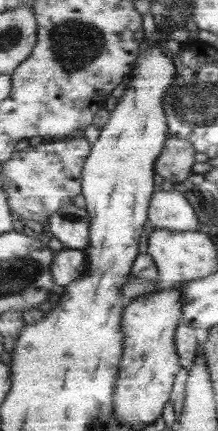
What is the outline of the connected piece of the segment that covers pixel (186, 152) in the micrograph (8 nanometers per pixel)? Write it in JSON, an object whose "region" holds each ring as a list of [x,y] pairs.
{"region":[[[167,136],[153,163],[153,172],[172,184],[181,182],[191,174],[194,153],[189,141]]]}

